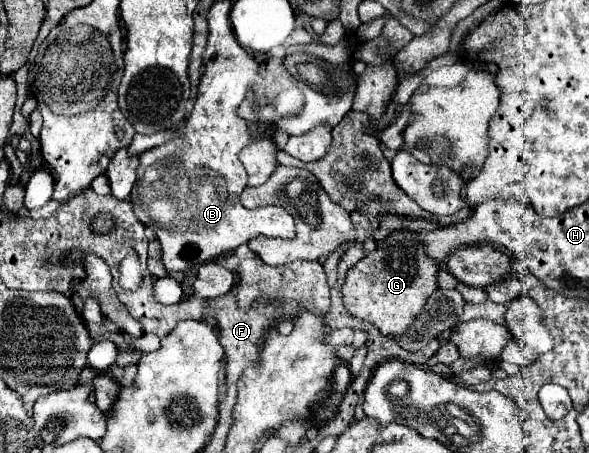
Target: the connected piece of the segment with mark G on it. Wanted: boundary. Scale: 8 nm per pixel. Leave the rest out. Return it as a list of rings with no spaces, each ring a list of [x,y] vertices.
[[[390,233],[372,255],[348,271],[342,285],[342,301],[348,313],[376,325],[386,337],[400,337],[414,323],[432,291],[438,289],[436,275],[438,263],[424,255],[424,247],[412,235]]]

